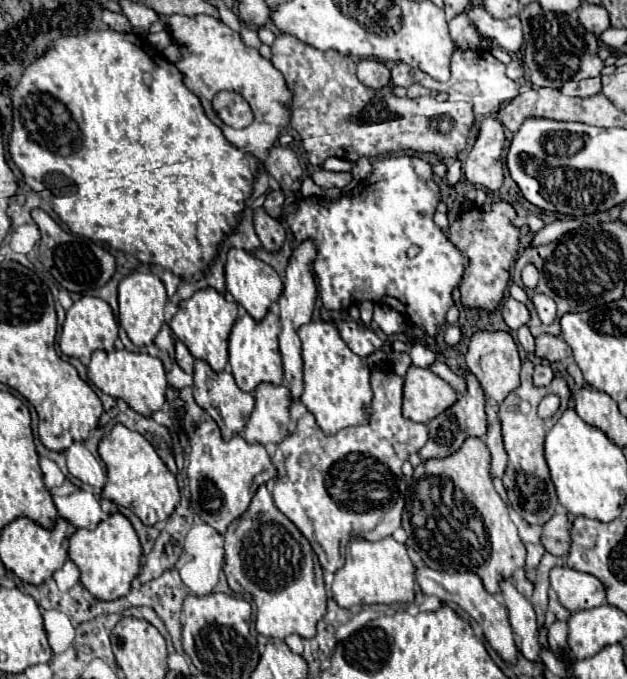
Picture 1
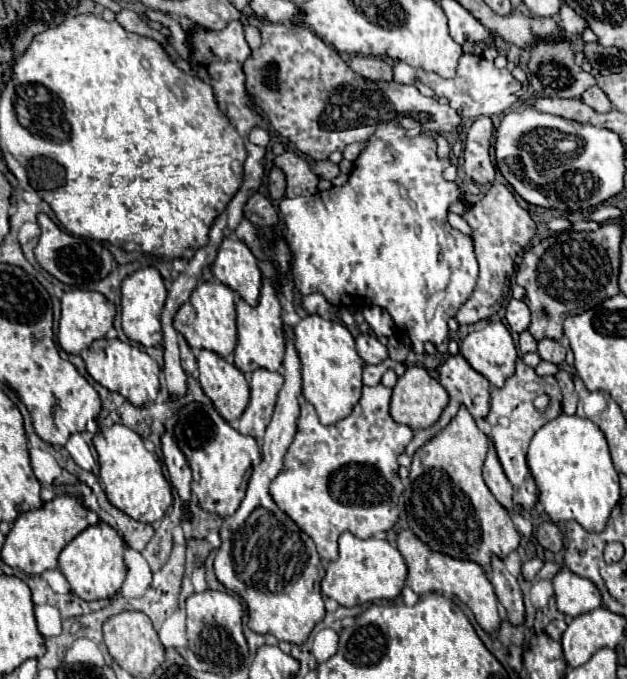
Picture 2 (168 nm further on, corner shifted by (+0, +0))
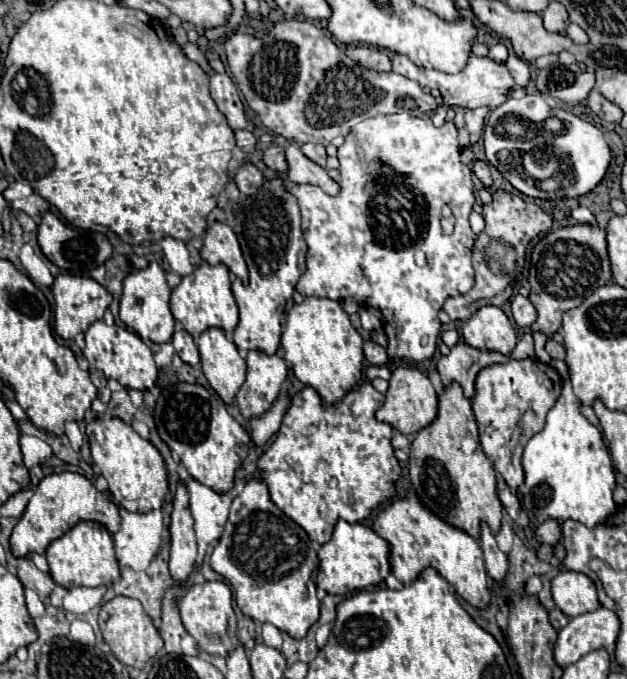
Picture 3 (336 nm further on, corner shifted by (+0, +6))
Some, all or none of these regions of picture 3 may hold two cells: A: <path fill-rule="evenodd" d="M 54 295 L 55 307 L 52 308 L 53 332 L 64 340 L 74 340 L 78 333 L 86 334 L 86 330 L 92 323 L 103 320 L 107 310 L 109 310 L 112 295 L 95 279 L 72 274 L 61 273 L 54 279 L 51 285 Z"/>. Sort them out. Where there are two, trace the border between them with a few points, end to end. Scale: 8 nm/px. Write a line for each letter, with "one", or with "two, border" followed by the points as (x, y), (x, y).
A: one

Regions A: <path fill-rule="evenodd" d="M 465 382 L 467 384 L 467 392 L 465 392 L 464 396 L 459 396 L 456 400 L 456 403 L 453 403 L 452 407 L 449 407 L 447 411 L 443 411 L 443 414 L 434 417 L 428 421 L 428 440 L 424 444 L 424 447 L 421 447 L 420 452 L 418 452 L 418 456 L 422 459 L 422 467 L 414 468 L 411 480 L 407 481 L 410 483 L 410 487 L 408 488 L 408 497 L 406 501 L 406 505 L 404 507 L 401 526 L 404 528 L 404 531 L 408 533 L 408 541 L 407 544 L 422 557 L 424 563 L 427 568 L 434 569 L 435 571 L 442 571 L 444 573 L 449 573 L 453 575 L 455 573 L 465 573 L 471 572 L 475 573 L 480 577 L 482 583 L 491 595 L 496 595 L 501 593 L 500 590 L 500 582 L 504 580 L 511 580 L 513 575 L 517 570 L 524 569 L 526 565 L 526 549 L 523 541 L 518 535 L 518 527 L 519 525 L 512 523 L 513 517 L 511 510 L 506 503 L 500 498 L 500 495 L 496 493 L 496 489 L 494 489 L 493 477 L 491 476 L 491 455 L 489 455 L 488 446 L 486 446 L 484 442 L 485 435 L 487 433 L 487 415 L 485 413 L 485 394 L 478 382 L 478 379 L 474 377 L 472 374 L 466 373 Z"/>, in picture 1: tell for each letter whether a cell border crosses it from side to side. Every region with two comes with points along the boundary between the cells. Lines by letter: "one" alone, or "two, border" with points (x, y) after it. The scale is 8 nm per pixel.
A: two, border (483, 440), (470, 435), (457, 451), (441, 458), (432, 458), (423, 462)

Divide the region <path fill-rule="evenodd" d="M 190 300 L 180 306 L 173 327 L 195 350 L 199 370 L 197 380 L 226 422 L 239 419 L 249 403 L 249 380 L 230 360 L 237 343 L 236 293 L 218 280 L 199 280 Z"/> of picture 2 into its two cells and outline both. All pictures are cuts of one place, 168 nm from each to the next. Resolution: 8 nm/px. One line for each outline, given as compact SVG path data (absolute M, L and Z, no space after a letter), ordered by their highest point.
M199 280L192 290L190 300L180 306L174 316L173 327L183 335L193 350L208 349L217 355L230 359L237 343L236 293L218 280Z
M197 349L195 357L199 370L197 380L202 386L204 394L210 398L211 404L214 404L226 422L239 419L249 403L249 380L247 377L234 365L232 360L217 355L215 351Z

